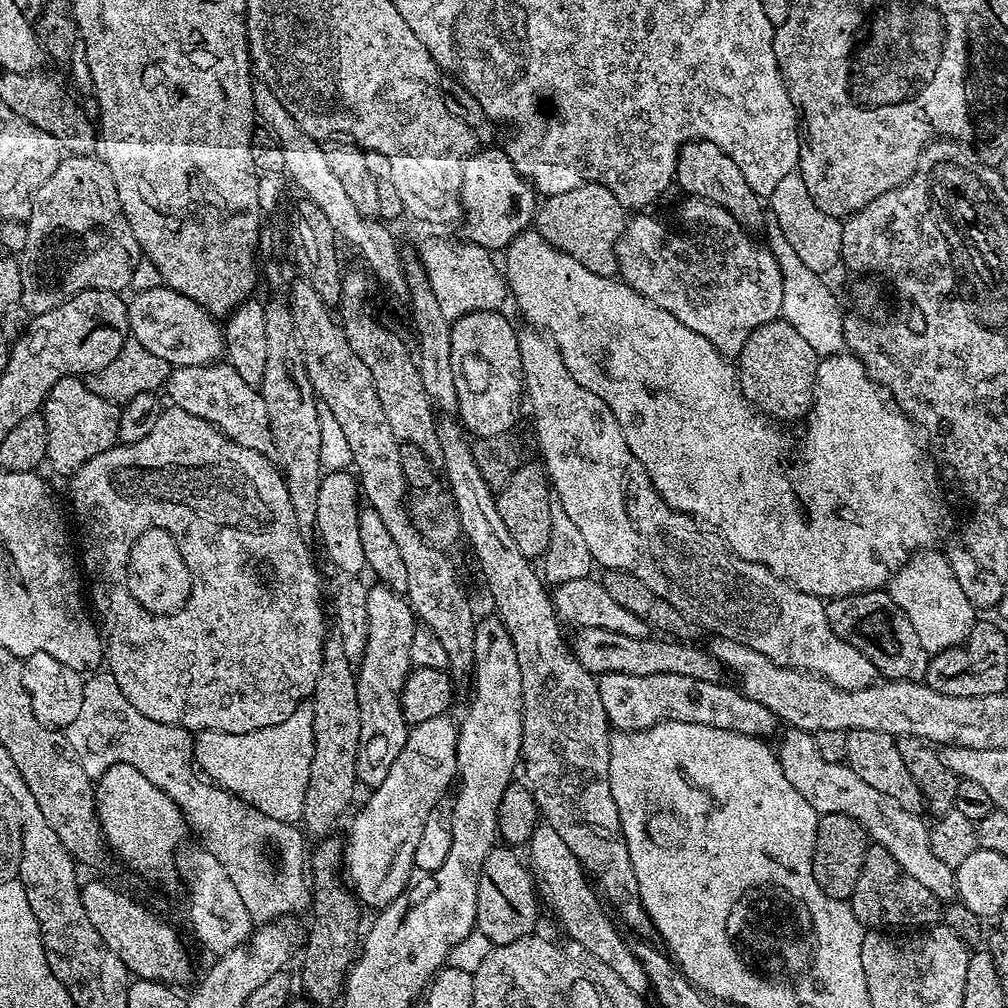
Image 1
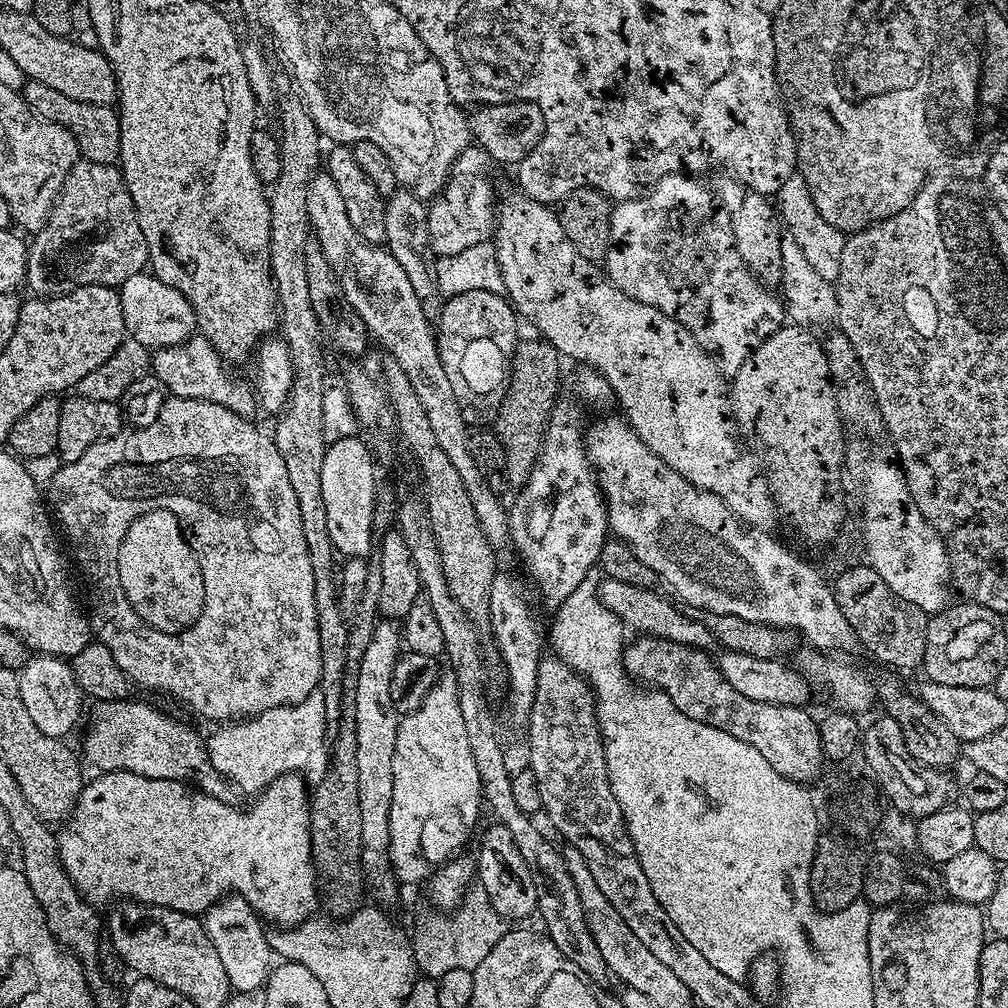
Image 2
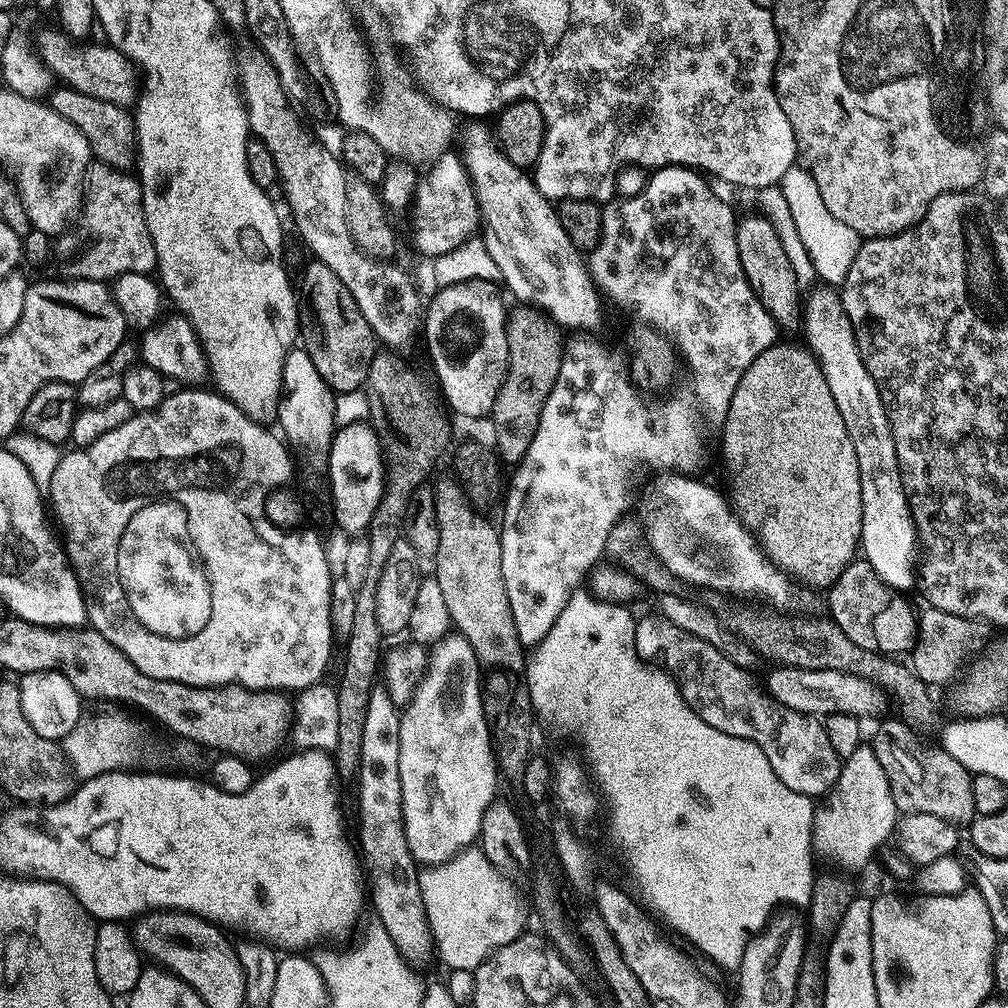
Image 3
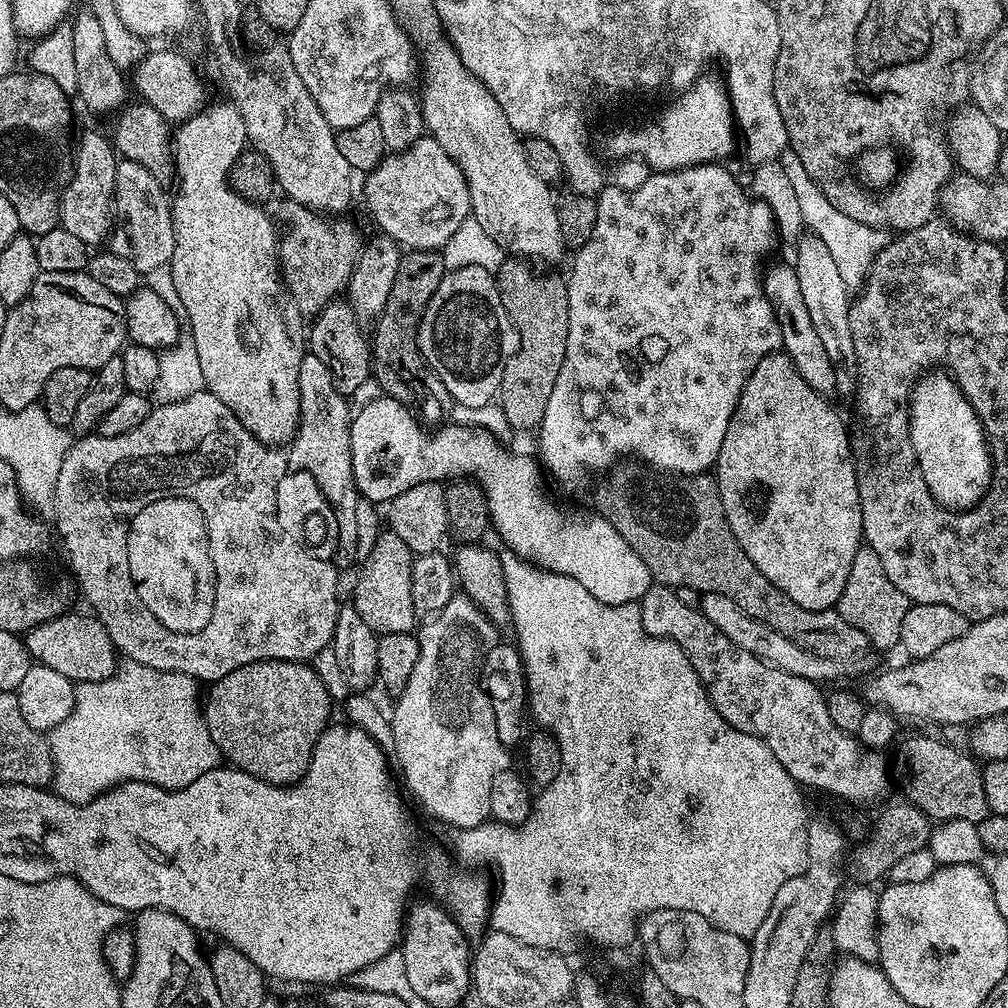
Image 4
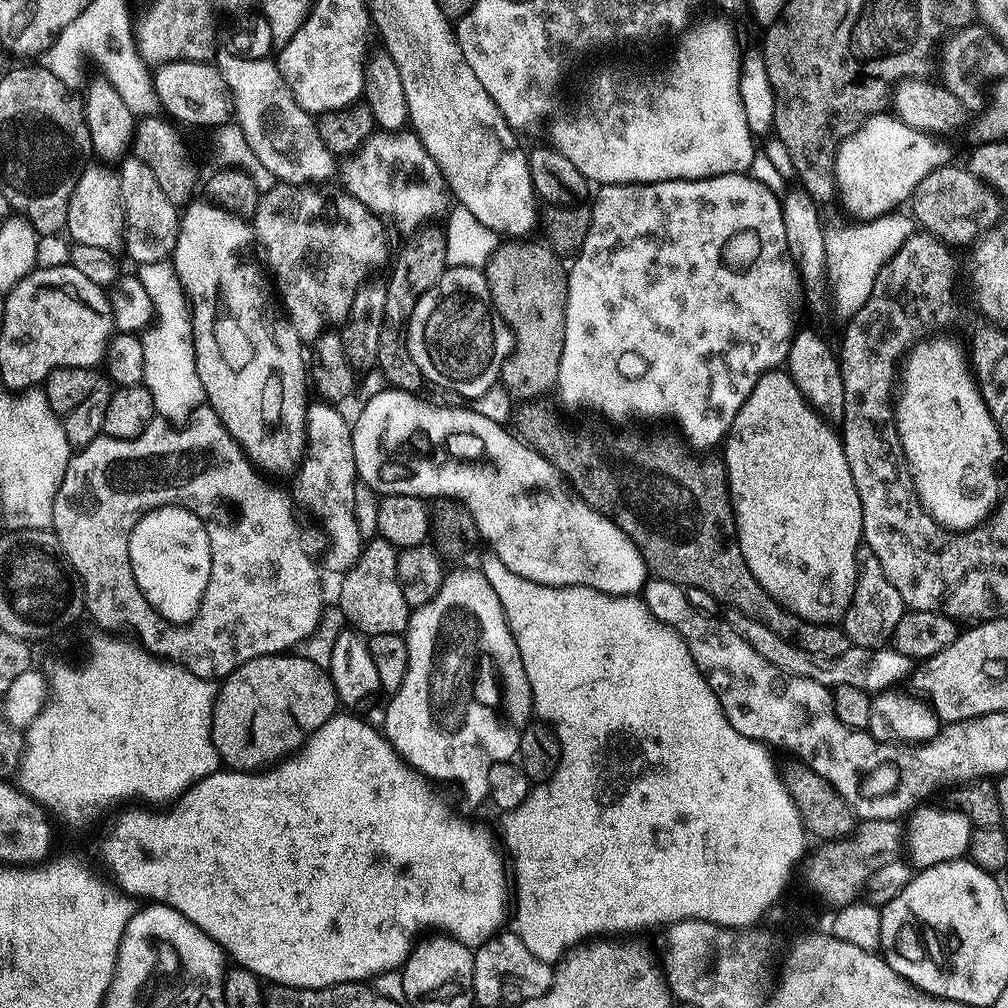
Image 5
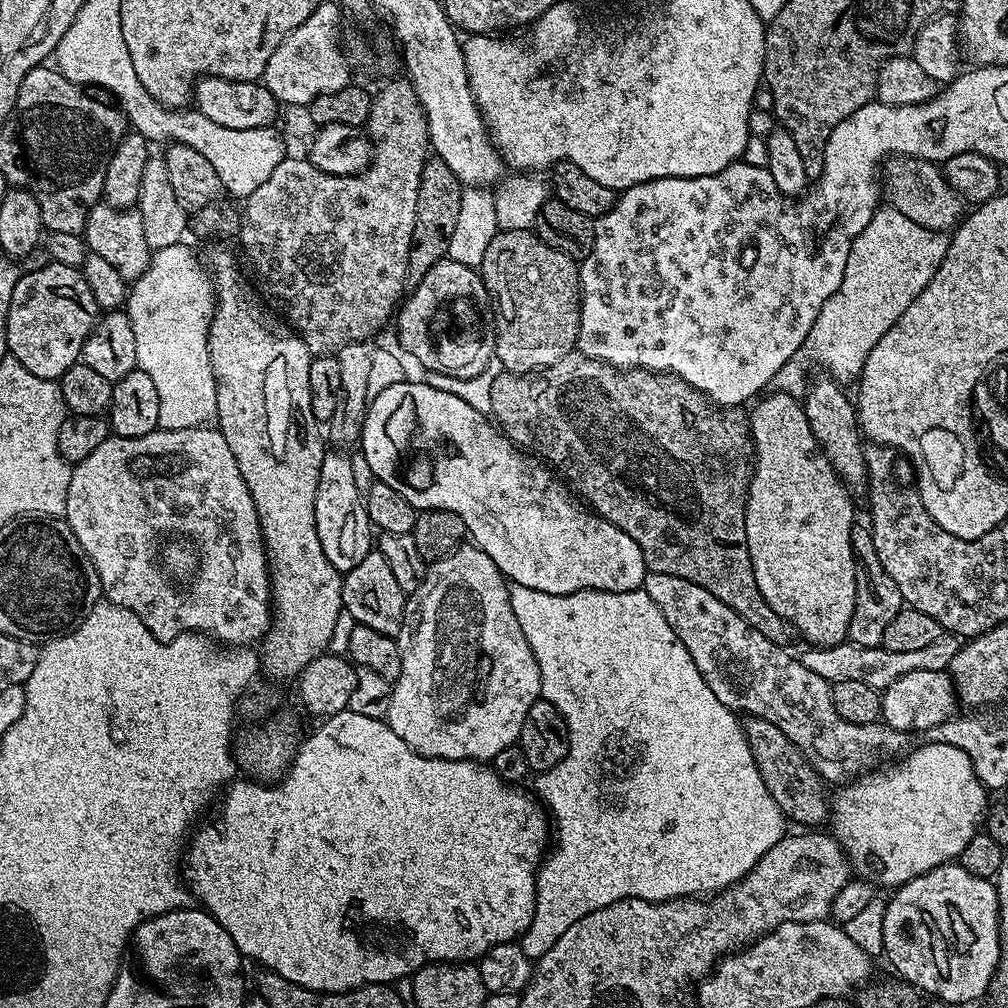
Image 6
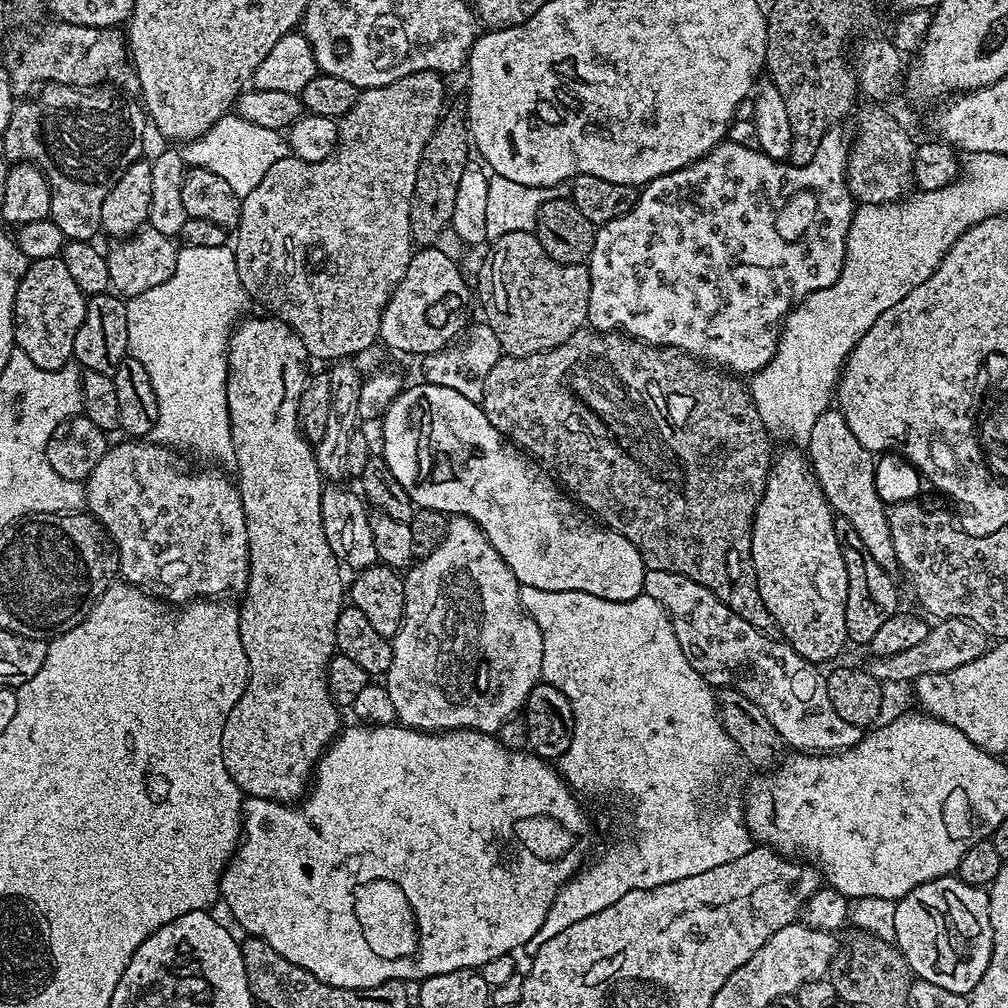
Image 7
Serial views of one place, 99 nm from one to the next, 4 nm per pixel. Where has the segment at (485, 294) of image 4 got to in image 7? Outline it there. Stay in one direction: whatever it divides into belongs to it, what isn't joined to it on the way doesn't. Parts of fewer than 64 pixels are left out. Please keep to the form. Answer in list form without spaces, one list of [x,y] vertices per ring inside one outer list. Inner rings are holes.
[[[436,246],[413,251],[406,274],[382,310],[379,334],[382,344],[396,352],[413,352],[416,358],[423,358],[447,348],[469,327],[468,299],[473,299],[474,292],[469,281],[468,284],[464,281],[458,265]]]

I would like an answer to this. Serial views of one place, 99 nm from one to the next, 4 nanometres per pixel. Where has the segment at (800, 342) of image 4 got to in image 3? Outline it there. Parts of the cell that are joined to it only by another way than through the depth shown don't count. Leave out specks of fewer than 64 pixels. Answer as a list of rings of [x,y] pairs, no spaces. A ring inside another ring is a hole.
[[[762,214],[755,215],[743,217],[736,227],[739,262],[746,274],[746,282],[750,282],[750,290],[754,290],[758,302],[762,302],[777,329],[799,333],[802,328],[802,282],[794,274],[794,266],[790,265],[773,224]]]

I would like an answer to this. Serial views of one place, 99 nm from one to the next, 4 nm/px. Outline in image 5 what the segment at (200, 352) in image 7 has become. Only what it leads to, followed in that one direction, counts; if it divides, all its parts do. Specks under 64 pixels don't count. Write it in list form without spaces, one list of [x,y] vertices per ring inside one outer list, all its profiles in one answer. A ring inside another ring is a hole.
[[[159,260],[139,265],[138,275],[142,286],[146,286],[146,294],[150,294],[154,322],[150,323],[142,333],[144,342],[144,387],[150,390],[154,398],[157,413],[169,422],[184,422],[192,415],[195,408],[205,403],[202,378],[198,378],[196,359],[194,358],[194,342],[192,341],[192,309],[189,298],[176,273],[176,267],[168,260]]]

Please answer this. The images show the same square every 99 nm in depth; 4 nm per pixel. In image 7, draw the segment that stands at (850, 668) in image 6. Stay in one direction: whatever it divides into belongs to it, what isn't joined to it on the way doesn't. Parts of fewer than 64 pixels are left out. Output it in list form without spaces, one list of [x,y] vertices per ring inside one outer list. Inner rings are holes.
[[[953,618],[951,620],[936,620],[931,625],[926,634],[926,638],[922,638],[922,642],[918,642],[912,648],[902,650],[902,654],[890,654],[889,656],[877,656],[869,659],[869,664],[866,664],[867,672],[878,681],[886,680],[906,680],[909,682],[915,681],[917,676],[924,674],[937,674],[939,671],[955,670],[958,666],[963,666],[968,662],[973,662],[986,651],[985,633],[972,625],[968,620]]]

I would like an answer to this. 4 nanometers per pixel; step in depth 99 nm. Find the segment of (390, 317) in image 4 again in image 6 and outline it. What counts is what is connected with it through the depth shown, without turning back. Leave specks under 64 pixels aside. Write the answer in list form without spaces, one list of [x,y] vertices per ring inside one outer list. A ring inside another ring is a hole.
[[[439,158],[429,159],[422,170],[422,178],[418,186],[418,210],[414,218],[414,234],[410,242],[408,255],[407,279],[411,283],[421,280],[439,260],[448,255],[450,237],[454,234],[454,225],[458,223],[458,210],[462,207],[464,188],[460,180]]]

